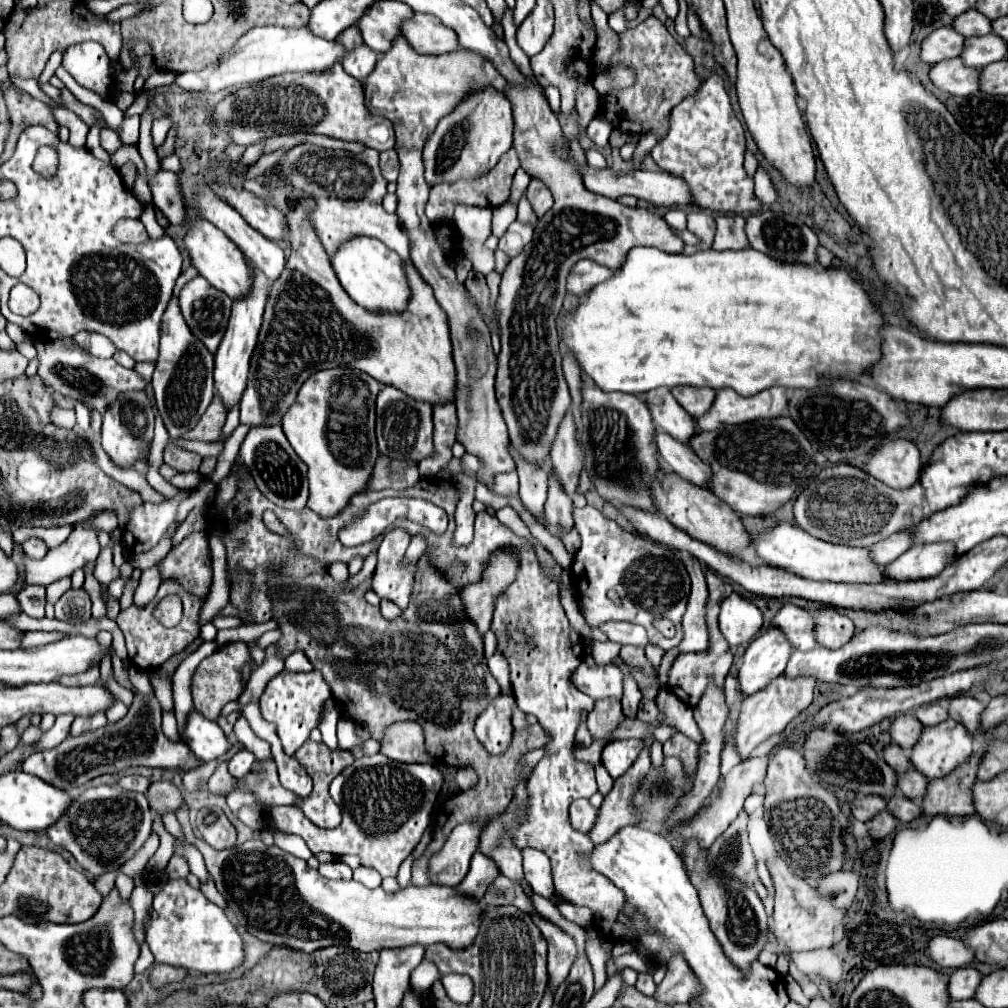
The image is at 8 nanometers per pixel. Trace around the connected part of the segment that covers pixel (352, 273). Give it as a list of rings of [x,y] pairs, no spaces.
[[[352,237],[340,245],[336,253],[330,255],[332,269],[344,287],[344,291],[364,309],[380,309],[380,311],[404,311],[408,305],[410,289],[406,283],[404,261],[384,247],[380,241],[372,237]]]

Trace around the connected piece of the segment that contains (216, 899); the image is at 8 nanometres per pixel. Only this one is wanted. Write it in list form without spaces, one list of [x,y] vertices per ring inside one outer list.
[[[210,877],[206,883],[200,883],[200,891],[202,891],[212,903],[216,903],[216,905],[222,907],[222,909],[226,909],[226,901],[224,901],[224,897],[218,893],[218,889],[216,889],[212,877]]]

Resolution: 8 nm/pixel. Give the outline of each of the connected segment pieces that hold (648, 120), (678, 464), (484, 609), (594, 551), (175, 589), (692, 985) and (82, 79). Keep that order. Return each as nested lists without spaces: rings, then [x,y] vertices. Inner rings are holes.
[[[648,17],[644,23],[638,23],[636,27],[620,35],[620,45],[622,47],[614,55],[608,69],[624,61],[636,71],[636,85],[622,91],[610,91],[604,101],[604,113],[600,109],[600,115],[616,123],[614,127],[624,133],[642,135],[648,131],[656,131],[660,137],[664,137],[668,111],[684,97],[688,97],[688,93],[694,93],[700,87],[700,81],[694,73],[692,57],[680,47],[680,43],[656,17]]]
[[[656,429],[654,443],[662,465],[674,473],[680,473],[686,481],[694,481],[696,485],[706,485],[708,477],[712,477],[708,465],[704,465],[688,445],[676,441],[672,435]]]
[[[512,545],[500,547],[486,561],[480,581],[464,587],[464,607],[482,635],[490,627],[498,595],[516,579],[518,565],[518,549]]]
[[[590,505],[584,509],[574,509],[574,529],[580,533],[582,545],[574,555],[570,577],[586,623],[590,627],[600,627],[608,621],[638,623],[646,627],[650,643],[662,647],[664,651],[678,647],[682,641],[680,619],[686,611],[690,595],[690,577],[684,563],[676,557],[676,551],[624,531],[616,521],[606,519]],[[608,591],[616,591],[620,603],[612,601]],[[660,617],[666,617],[674,623],[676,637],[666,639],[654,627],[654,621]]]
[[[166,579],[162,581],[160,585],[160,591],[156,595],[156,599],[146,605],[144,609],[138,609],[138,607],[128,607],[124,611],[120,611],[116,623],[118,627],[122,629],[124,637],[126,637],[126,649],[128,649],[128,657],[132,659],[132,663],[136,663],[140,669],[158,669],[164,661],[168,661],[172,655],[180,653],[188,643],[194,641],[194,637],[198,635],[198,629],[196,629],[196,621],[198,621],[198,613],[200,613],[200,607],[202,607],[202,601],[196,601],[196,597],[192,597],[190,593],[186,593],[178,583]],[[162,595],[178,595],[182,599],[182,607],[184,607],[184,617],[182,621],[172,627],[172,629],[166,629],[160,621],[154,619],[152,611],[154,607],[160,603]]]
[[[674,953],[668,961],[668,973],[658,985],[656,999],[664,1003],[688,1003],[690,995],[696,995],[700,991],[700,981],[696,981],[694,971],[690,969],[682,953]]]
[[[84,41],[68,47],[64,51],[62,67],[86,89],[96,91],[100,97],[108,99],[106,89],[114,83],[110,73],[110,57],[104,47],[96,41]]]

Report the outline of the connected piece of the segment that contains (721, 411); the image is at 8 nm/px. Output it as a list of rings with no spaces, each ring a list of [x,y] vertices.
[[[772,387],[752,397],[740,397],[734,389],[720,389],[712,407],[696,419],[700,431],[716,429],[724,423],[744,423],[754,419],[778,417],[786,407],[786,389]]]

